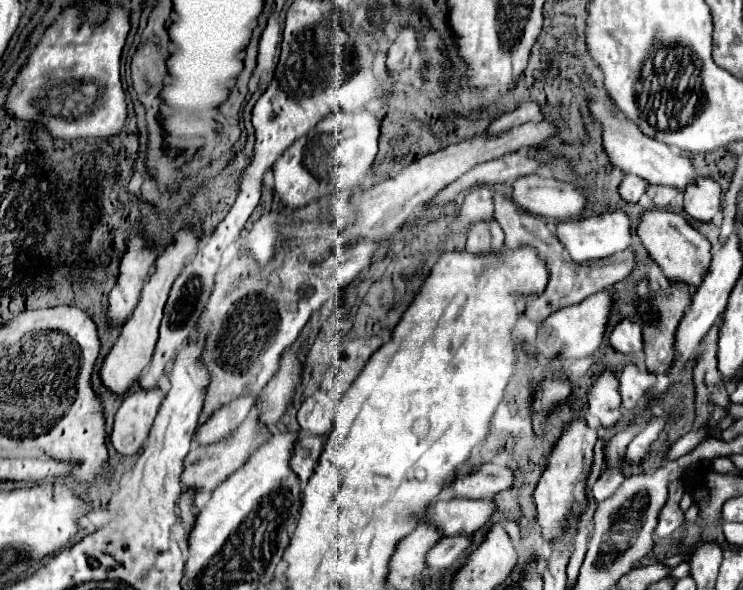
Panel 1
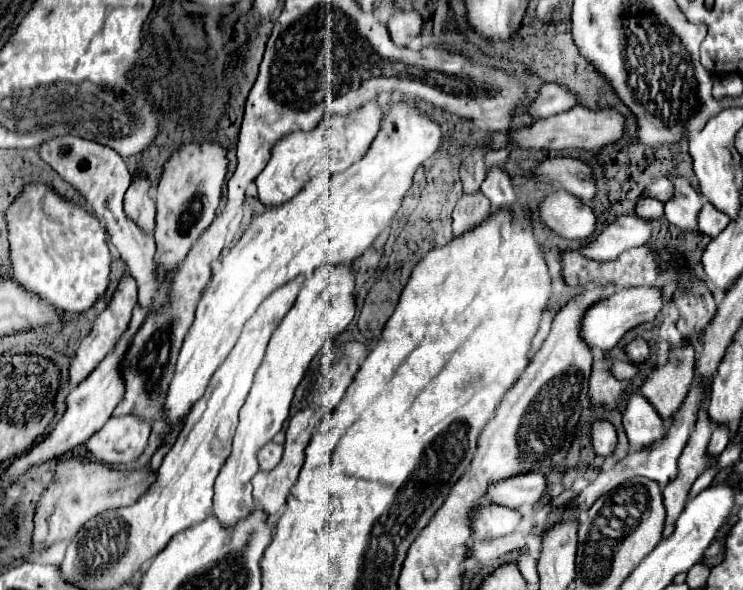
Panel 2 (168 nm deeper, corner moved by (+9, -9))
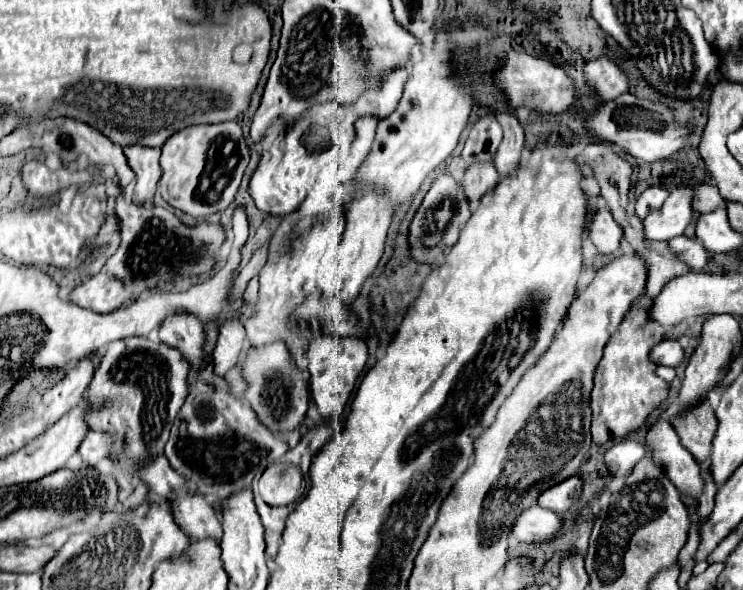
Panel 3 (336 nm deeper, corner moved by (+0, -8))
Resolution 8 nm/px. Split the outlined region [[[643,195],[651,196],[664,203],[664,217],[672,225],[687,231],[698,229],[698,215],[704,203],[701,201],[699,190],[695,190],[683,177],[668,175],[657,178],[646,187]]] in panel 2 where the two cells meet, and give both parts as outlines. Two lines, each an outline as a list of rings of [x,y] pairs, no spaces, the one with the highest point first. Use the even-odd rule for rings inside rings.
[[[666,176],[675,186],[673,200],[664,204],[664,217],[669,223],[682,230],[697,230],[698,215],[703,207],[699,190],[686,182],[683,177]]]
[[[666,177],[657,178],[653,181],[646,190],[644,191],[644,196],[651,196],[662,203],[667,203],[669,200],[673,200],[675,193],[674,184]]]

